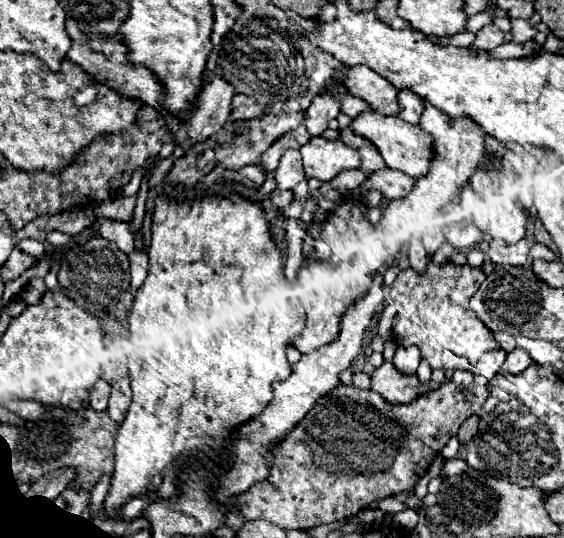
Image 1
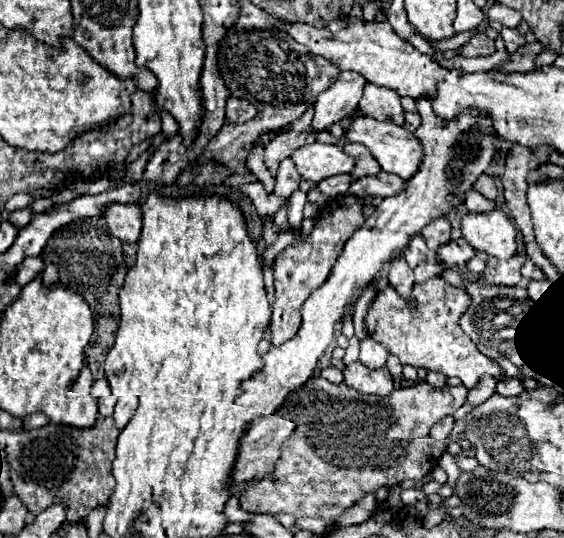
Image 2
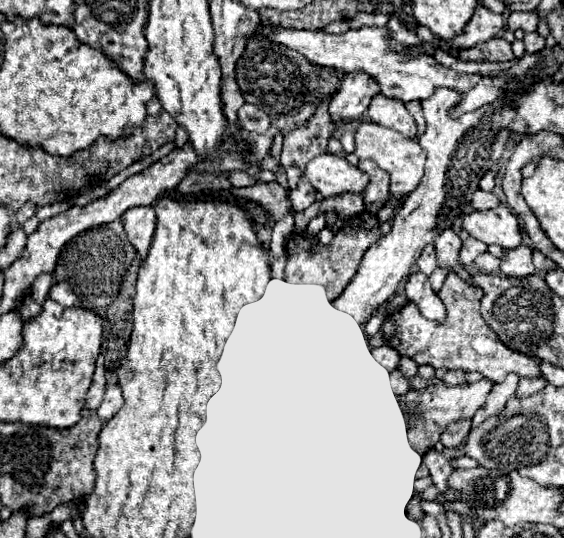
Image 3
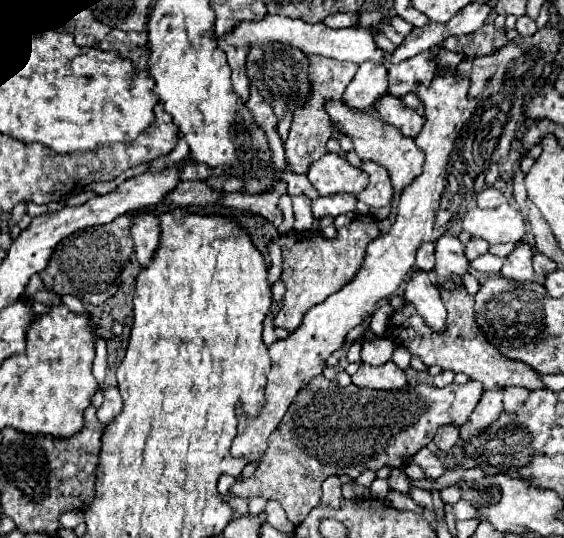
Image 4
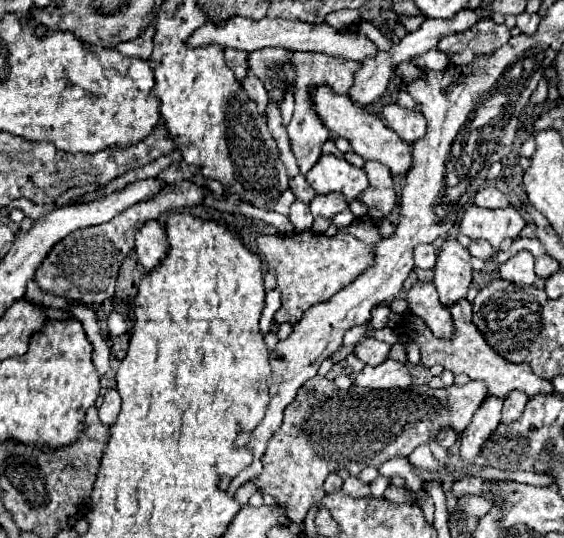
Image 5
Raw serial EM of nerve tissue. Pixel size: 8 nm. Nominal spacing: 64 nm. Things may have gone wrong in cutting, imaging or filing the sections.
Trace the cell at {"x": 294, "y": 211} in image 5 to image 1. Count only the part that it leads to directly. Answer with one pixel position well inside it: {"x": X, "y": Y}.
{"x": 291, "y": 173}

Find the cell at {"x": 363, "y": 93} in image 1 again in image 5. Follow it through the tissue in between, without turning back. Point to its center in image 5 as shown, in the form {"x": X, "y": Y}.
{"x": 410, "y": 125}

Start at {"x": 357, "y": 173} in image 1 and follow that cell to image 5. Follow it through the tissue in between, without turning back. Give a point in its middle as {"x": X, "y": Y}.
{"x": 323, "y": 205}

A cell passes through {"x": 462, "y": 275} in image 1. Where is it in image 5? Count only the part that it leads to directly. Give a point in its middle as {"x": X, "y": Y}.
{"x": 468, "y": 354}

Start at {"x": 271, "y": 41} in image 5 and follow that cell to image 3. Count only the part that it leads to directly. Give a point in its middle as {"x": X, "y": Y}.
{"x": 362, "y": 51}

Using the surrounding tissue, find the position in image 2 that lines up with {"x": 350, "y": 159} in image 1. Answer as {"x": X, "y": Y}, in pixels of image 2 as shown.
{"x": 347, "y": 163}

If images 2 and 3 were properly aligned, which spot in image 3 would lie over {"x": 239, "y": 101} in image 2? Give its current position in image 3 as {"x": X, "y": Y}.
{"x": 252, "y": 113}

